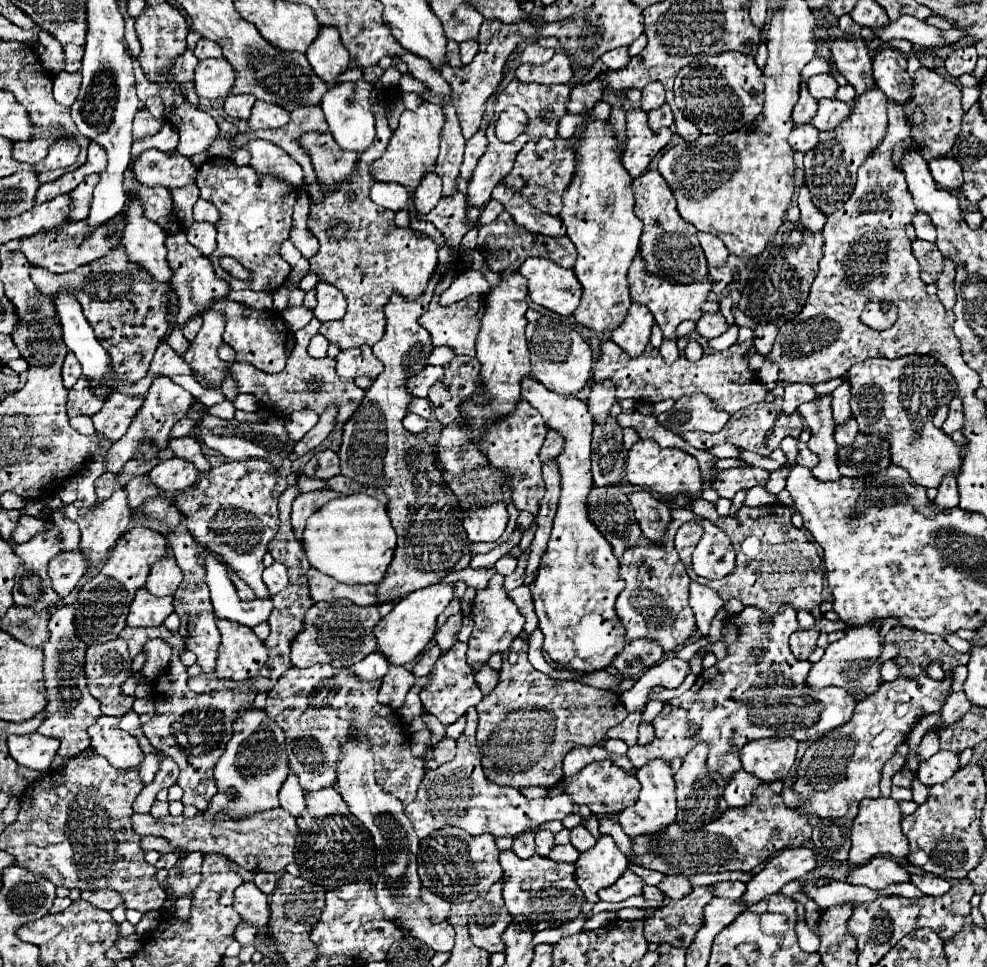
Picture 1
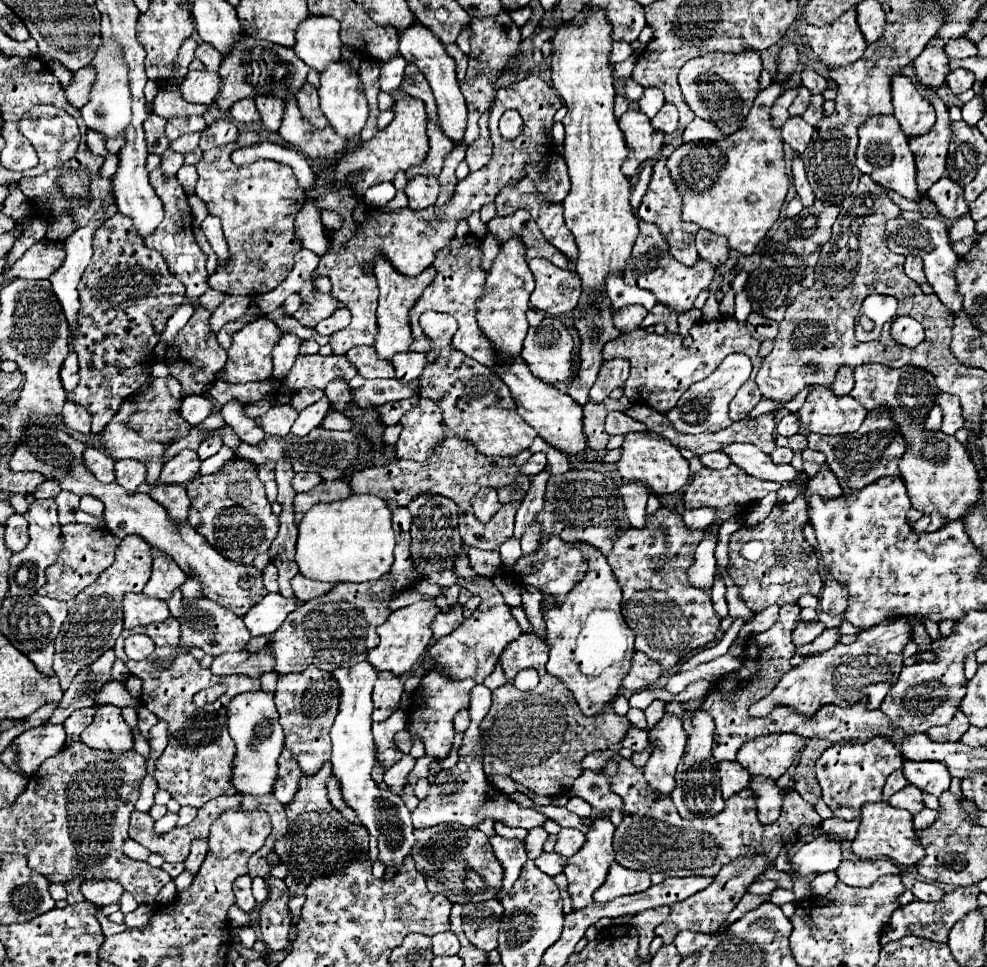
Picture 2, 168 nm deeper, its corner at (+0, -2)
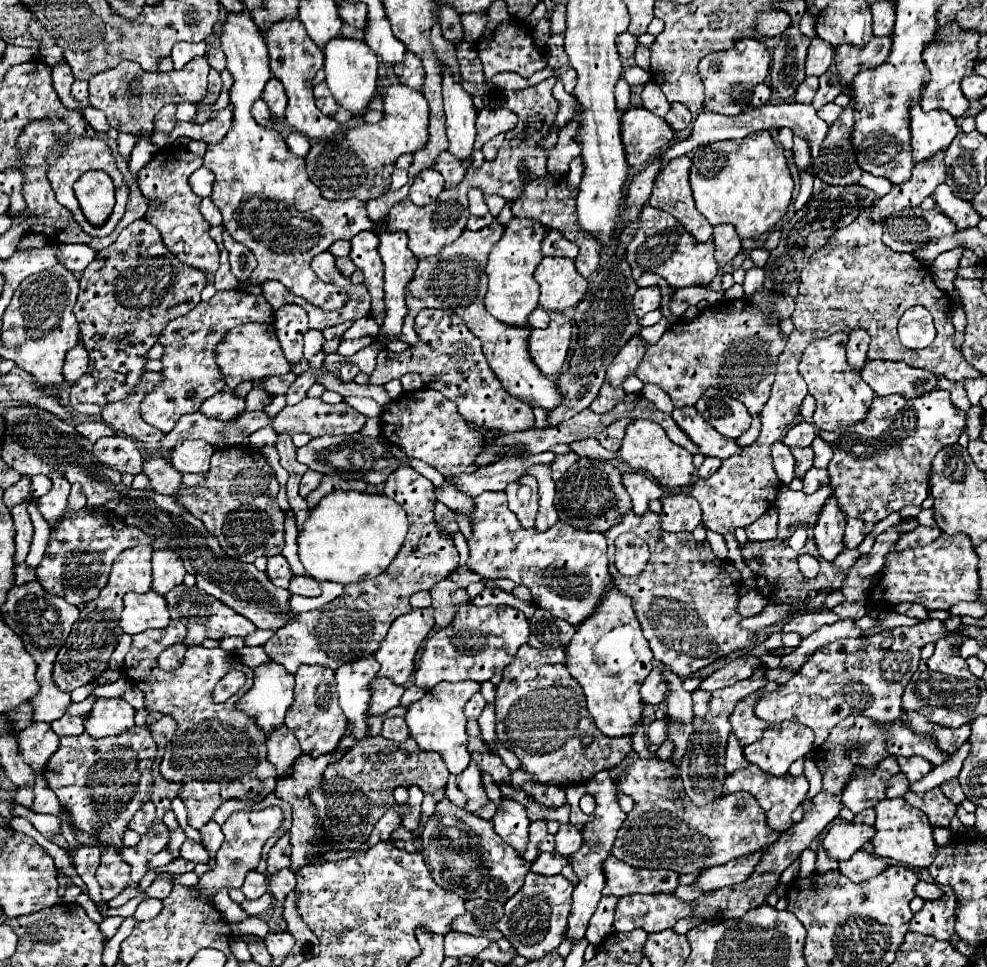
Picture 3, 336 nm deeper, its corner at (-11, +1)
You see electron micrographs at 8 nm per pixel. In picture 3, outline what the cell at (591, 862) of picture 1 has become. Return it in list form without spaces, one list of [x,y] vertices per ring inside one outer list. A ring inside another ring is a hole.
[[[598,772],[596,776],[592,776],[586,782],[586,792],[590,796],[594,796],[596,800],[596,808],[592,812],[592,820],[586,824],[586,828],[582,830],[582,846],[580,850],[576,850],[572,854],[572,868],[578,874],[578,884],[574,888],[572,894],[572,910],[568,916],[568,930],[566,930],[566,938],[568,940],[580,940],[584,938],[586,926],[592,918],[592,912],[596,910],[596,904],[602,898],[602,888],[604,888],[604,872],[600,872],[600,864],[610,856],[610,848],[614,844],[614,836],[620,830],[626,814],[622,812],[622,808],[618,806],[618,790],[616,790],[616,782],[612,780],[610,772]]]

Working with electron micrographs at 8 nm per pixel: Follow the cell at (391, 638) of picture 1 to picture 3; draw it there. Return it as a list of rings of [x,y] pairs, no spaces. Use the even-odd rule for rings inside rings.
[[[424,608],[424,610],[412,610],[406,616],[400,616],[392,622],[386,638],[382,640],[380,648],[374,652],[374,658],[380,662],[380,678],[390,678],[394,684],[406,684],[410,674],[414,672],[414,656],[420,648],[420,644],[424,642],[424,638],[428,636],[428,632],[432,630],[434,620],[432,620],[432,610]]]

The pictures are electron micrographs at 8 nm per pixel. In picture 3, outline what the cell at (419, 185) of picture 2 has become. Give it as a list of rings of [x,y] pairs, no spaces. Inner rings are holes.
[[[430,168],[430,170],[420,172],[420,174],[414,178],[414,182],[412,182],[412,186],[410,186],[408,198],[410,198],[414,204],[418,204],[418,206],[426,206],[426,204],[430,204],[432,200],[436,200],[438,192],[442,192],[442,190],[444,190],[444,178],[442,178],[442,174]]]

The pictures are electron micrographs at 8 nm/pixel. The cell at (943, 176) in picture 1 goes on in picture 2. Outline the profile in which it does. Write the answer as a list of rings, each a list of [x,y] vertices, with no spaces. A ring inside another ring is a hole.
[[[941,177],[937,183],[933,183],[931,189],[927,191],[927,195],[933,199],[939,213],[947,219],[959,219],[967,213],[963,187],[959,187],[949,177]]]

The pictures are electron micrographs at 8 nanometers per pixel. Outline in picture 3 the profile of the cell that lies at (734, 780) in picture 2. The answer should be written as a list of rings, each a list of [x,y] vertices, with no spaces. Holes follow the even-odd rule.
[[[734,734],[728,736],[728,744],[726,744],[726,762],[724,762],[724,768],[728,774],[740,770],[740,768],[746,768],[748,766],[748,760],[744,760],[742,756],[742,746],[738,742],[738,738]]]

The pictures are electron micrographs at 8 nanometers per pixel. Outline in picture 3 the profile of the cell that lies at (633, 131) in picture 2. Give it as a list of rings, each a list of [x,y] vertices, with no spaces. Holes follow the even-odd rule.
[[[628,108],[622,116],[622,142],[626,150],[626,160],[630,166],[642,168],[644,164],[652,162],[660,152],[664,152],[674,132],[668,124],[648,112],[646,108]]]

